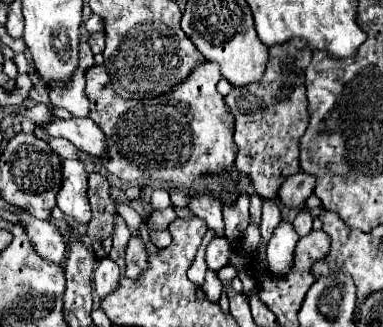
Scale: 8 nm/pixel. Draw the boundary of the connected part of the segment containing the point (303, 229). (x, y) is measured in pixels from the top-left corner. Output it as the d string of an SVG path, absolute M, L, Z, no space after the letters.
M303 209L303 211L295 217L293 227L295 227L295 231L297 231L297 235L299 235L299 237L305 237L305 235L309 235L309 233L311 233L311 223L313 223L311 213L309 213L307 209Z

